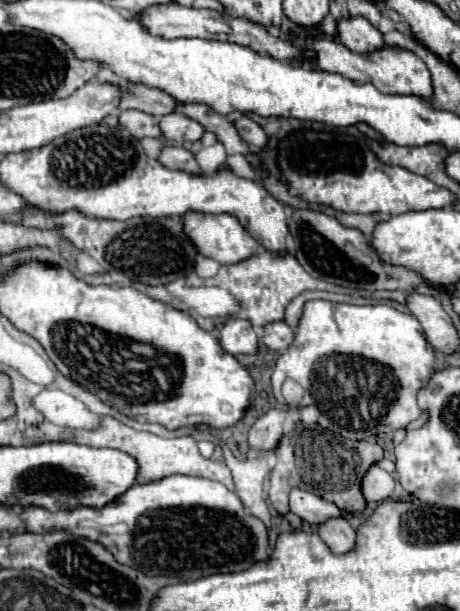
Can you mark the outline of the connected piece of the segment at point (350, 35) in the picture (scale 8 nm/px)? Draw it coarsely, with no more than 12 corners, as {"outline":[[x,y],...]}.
{"outline":[[363,16],[337,22],[351,52],[383,48],[381,32]]}

